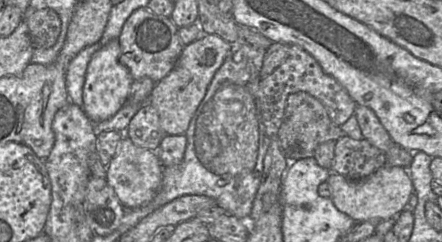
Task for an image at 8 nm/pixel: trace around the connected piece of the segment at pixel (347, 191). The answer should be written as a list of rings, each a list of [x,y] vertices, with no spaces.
[[[384,165],[371,176],[363,180],[350,180],[341,174],[331,172],[327,182],[332,189],[332,200],[338,210],[357,222],[375,220],[393,220],[404,209],[408,208],[413,184],[407,169]]]

